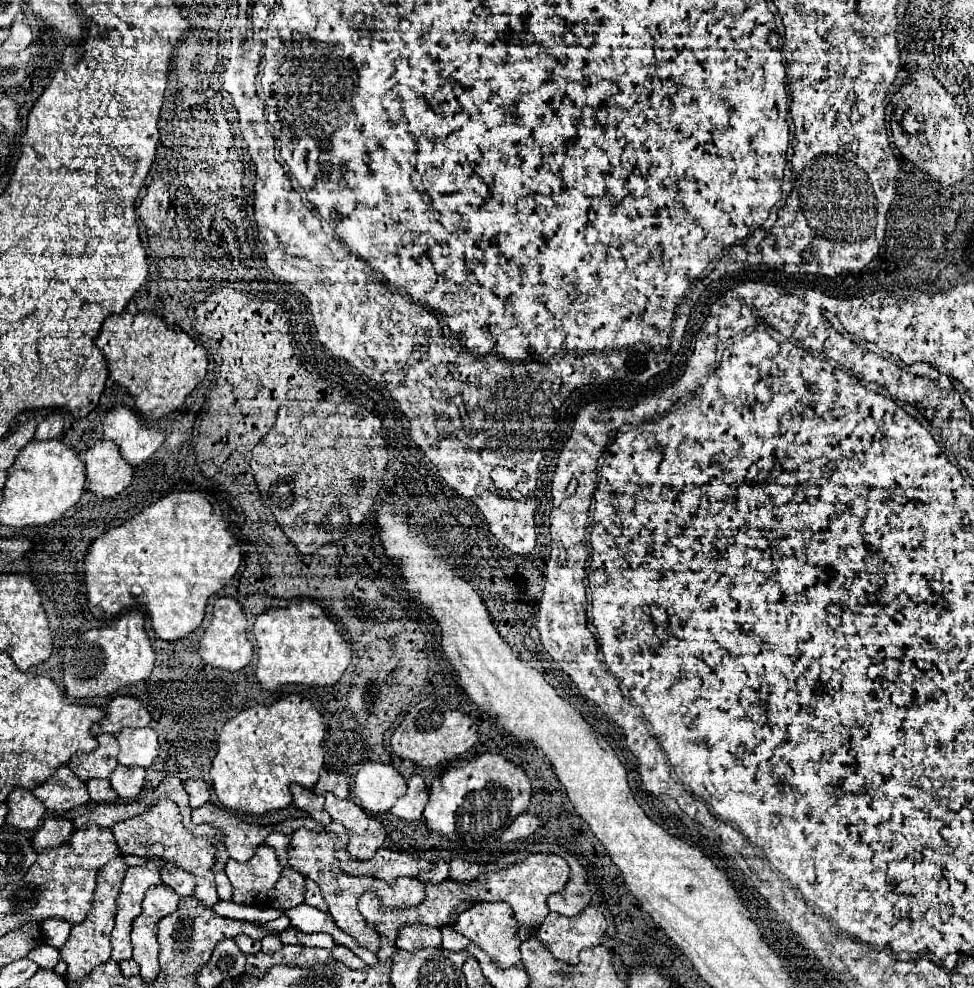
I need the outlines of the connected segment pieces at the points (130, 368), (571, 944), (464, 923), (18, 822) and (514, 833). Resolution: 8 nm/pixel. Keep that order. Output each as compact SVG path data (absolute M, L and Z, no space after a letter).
M150 312L108 316L94 344L106 356L110 378L128 388L138 412L148 420L158 420L182 406L186 396L204 380L208 368L202 344L194 344L186 332L168 328L160 316Z
M588 906L572 918L550 912L536 936L550 948L554 958L564 960L566 964L576 964L582 948L602 944L606 928L604 914L596 906Z
M478 902L476 910L468 910L460 914L460 920L454 924L456 932L478 944L484 952L488 952L500 968L510 968L520 964L520 938L518 938L518 920L514 912L504 902Z
M14 788L8 796L8 820L22 830L36 830L44 816L44 804L24 788Z
M528 812L516 816L516 820L502 832L502 840L504 842L512 842L512 840L520 840L520 838L528 838L536 828L538 828L540 820L536 816L530 816Z

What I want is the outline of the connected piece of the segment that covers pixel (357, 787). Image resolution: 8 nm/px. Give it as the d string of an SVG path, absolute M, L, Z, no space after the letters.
M362 764L348 780L350 786L354 784L354 796L358 796L358 802L370 814L388 812L396 798L406 792L406 780L392 764Z

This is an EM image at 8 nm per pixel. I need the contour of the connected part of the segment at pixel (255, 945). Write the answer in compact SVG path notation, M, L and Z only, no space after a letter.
M244 934L234 936L234 942L236 942L236 944L240 946L240 950L242 950L242 952L246 952L246 954L254 954L254 952L258 952L258 950L260 950L260 940L254 940L254 938L244 936Z

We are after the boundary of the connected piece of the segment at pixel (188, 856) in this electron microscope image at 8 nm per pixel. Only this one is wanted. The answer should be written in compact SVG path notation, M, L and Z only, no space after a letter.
M162 800L156 806L152 806L148 812L136 816L136 818L118 822L116 826L112 826L112 834L114 834L122 854L134 854L134 856L142 856L142 858L162 858L166 862L174 862L198 878L194 896L204 906L212 908L218 902L216 882L214 882L214 874L212 874L216 848L208 836L194 836L182 824L180 810L172 800Z

